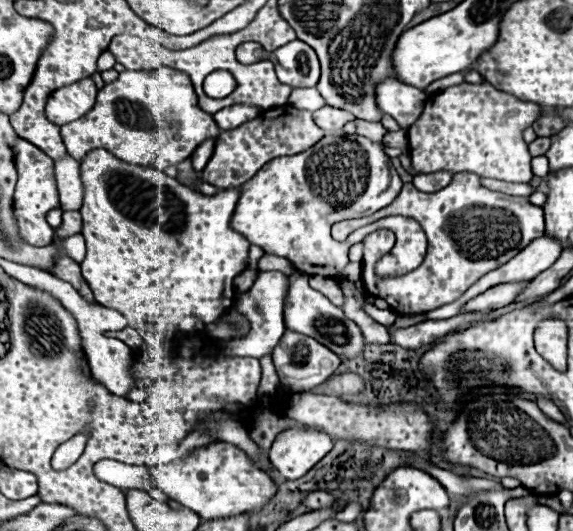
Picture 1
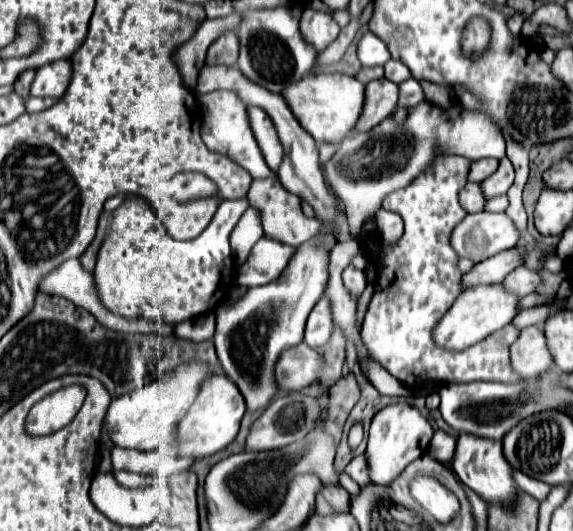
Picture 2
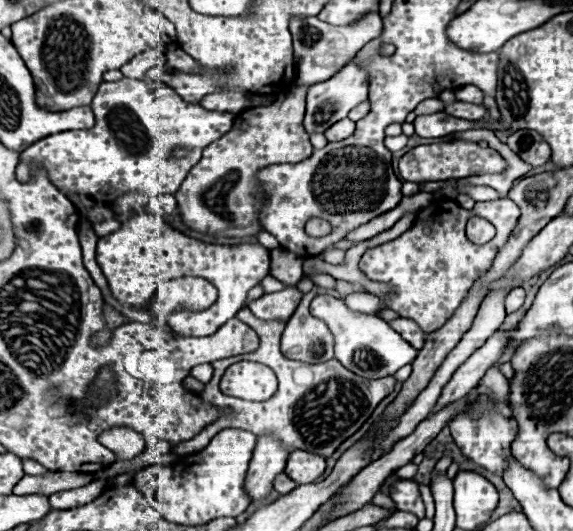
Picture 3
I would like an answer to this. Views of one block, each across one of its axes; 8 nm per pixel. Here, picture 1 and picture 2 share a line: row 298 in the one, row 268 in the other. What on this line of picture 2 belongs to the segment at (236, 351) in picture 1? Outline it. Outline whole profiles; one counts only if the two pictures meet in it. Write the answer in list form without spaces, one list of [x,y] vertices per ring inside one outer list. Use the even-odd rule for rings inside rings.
[[[260,238],[248,260],[237,269],[236,281],[240,284],[268,284],[280,276],[280,272],[286,268],[290,256],[294,254],[292,246],[280,244],[270,238]]]

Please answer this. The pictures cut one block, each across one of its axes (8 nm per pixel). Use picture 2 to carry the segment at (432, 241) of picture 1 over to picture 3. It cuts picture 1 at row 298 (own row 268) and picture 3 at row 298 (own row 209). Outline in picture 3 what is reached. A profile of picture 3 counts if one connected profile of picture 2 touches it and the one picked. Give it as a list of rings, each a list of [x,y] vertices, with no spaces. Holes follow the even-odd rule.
[[[436,198],[416,214],[414,226],[402,236],[366,250],[360,260],[360,270],[374,282],[394,286],[394,292],[384,298],[386,308],[398,312],[402,318],[414,320],[426,334],[434,332],[442,328],[442,324],[460,306],[472,282],[492,266],[494,256],[514,230],[518,216],[518,206],[508,198],[476,202],[472,210],[460,208],[454,200]],[[470,216],[480,216],[492,222],[496,226],[496,236],[482,246],[466,240],[464,228]]]

